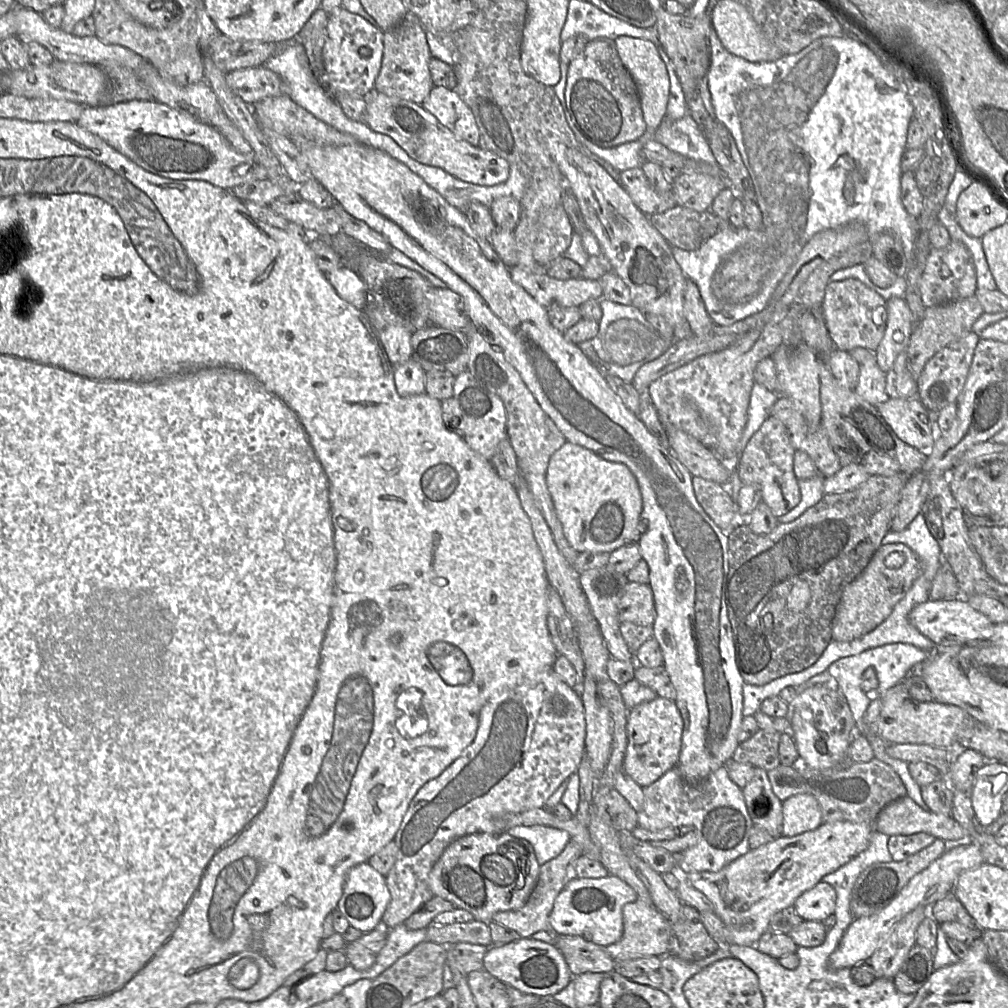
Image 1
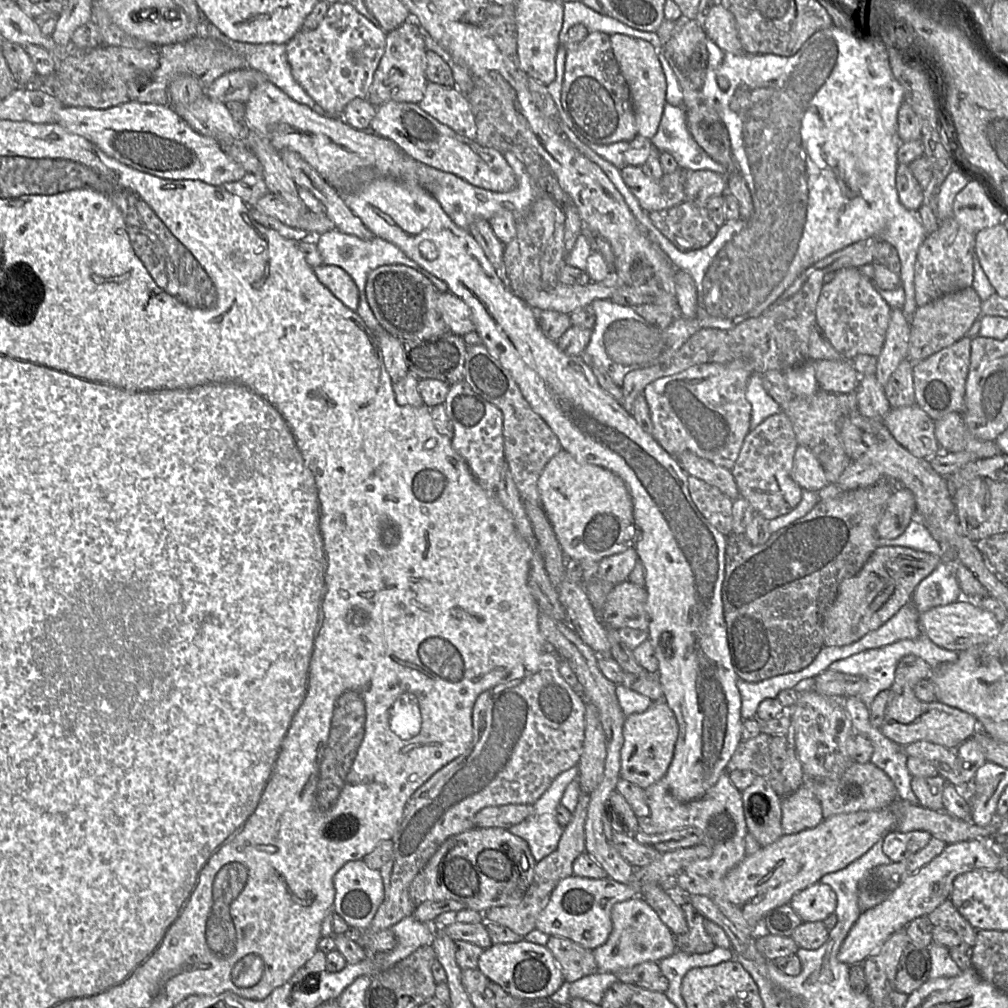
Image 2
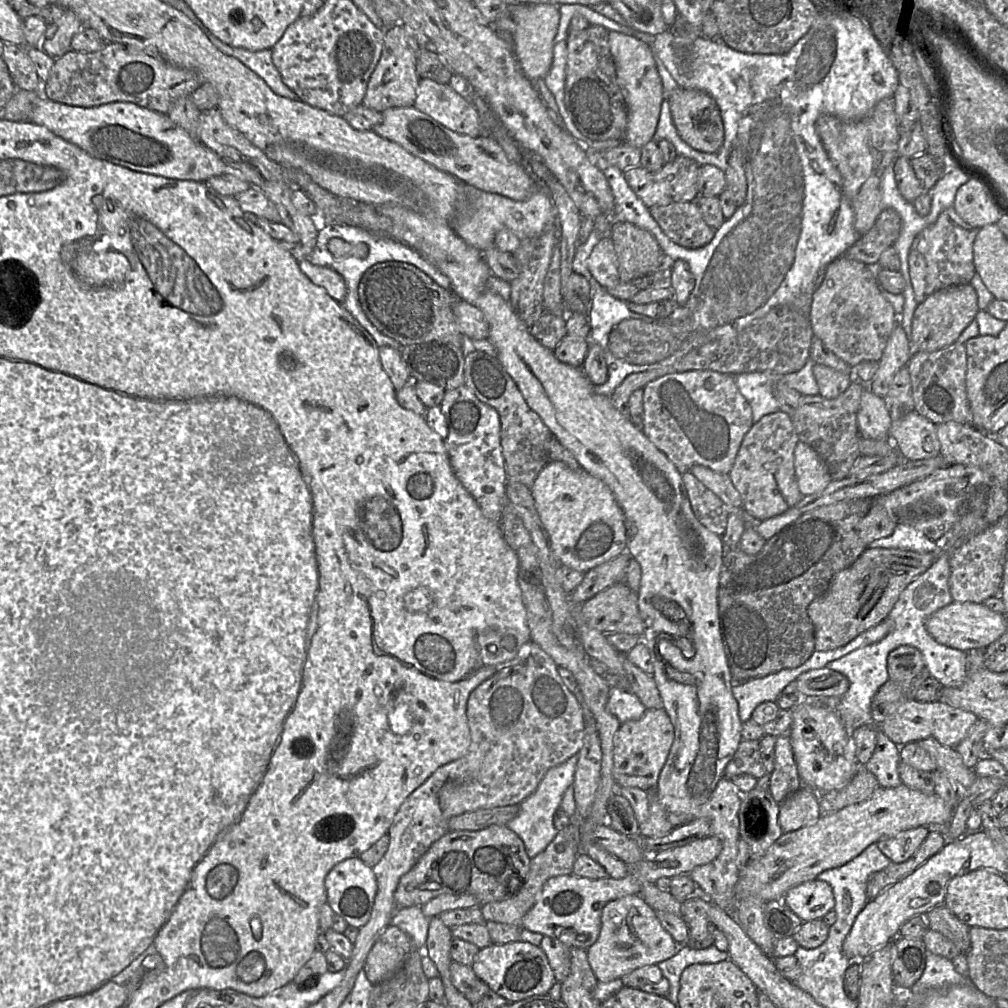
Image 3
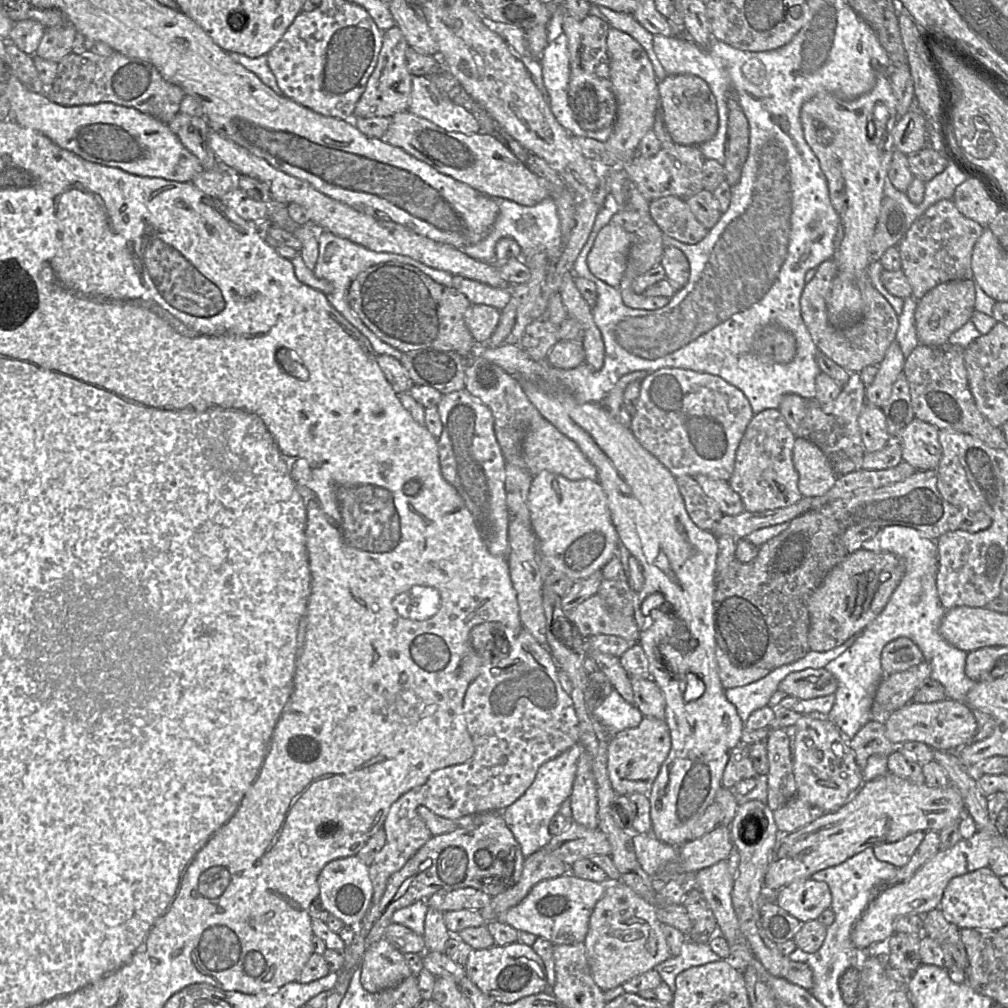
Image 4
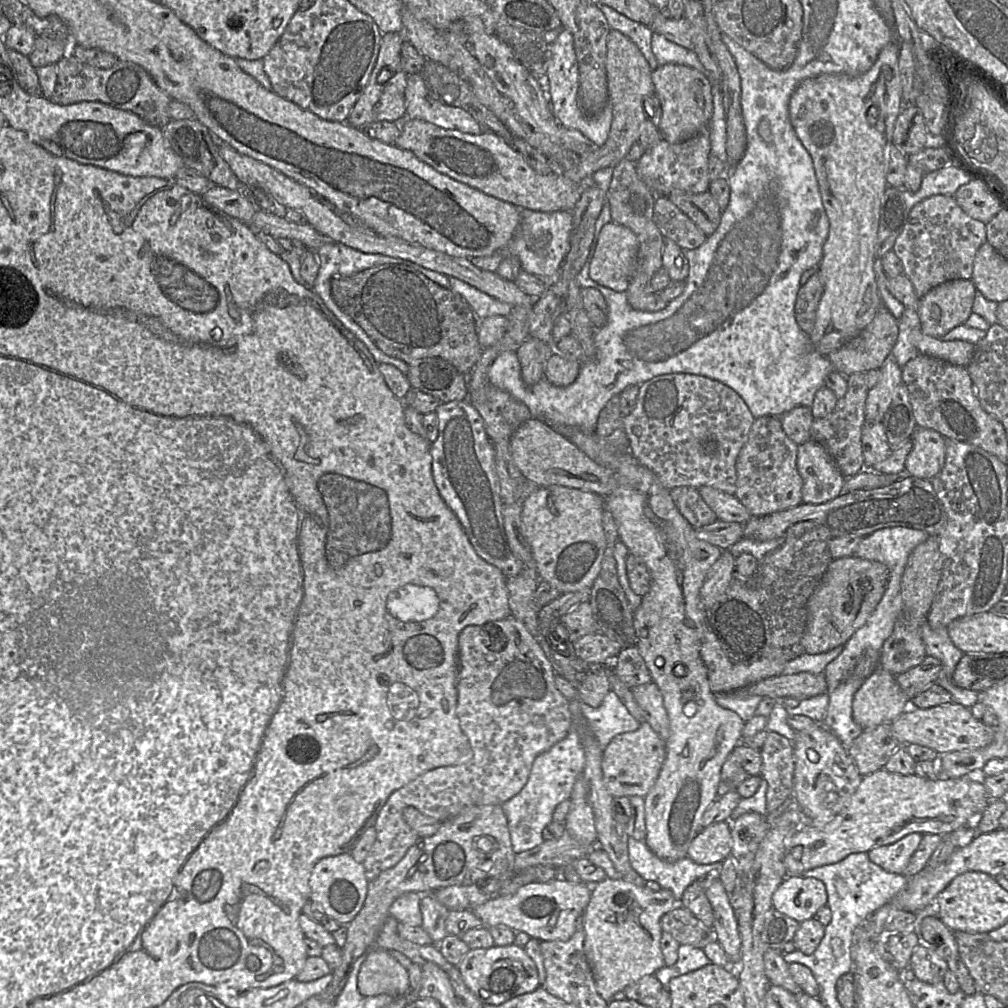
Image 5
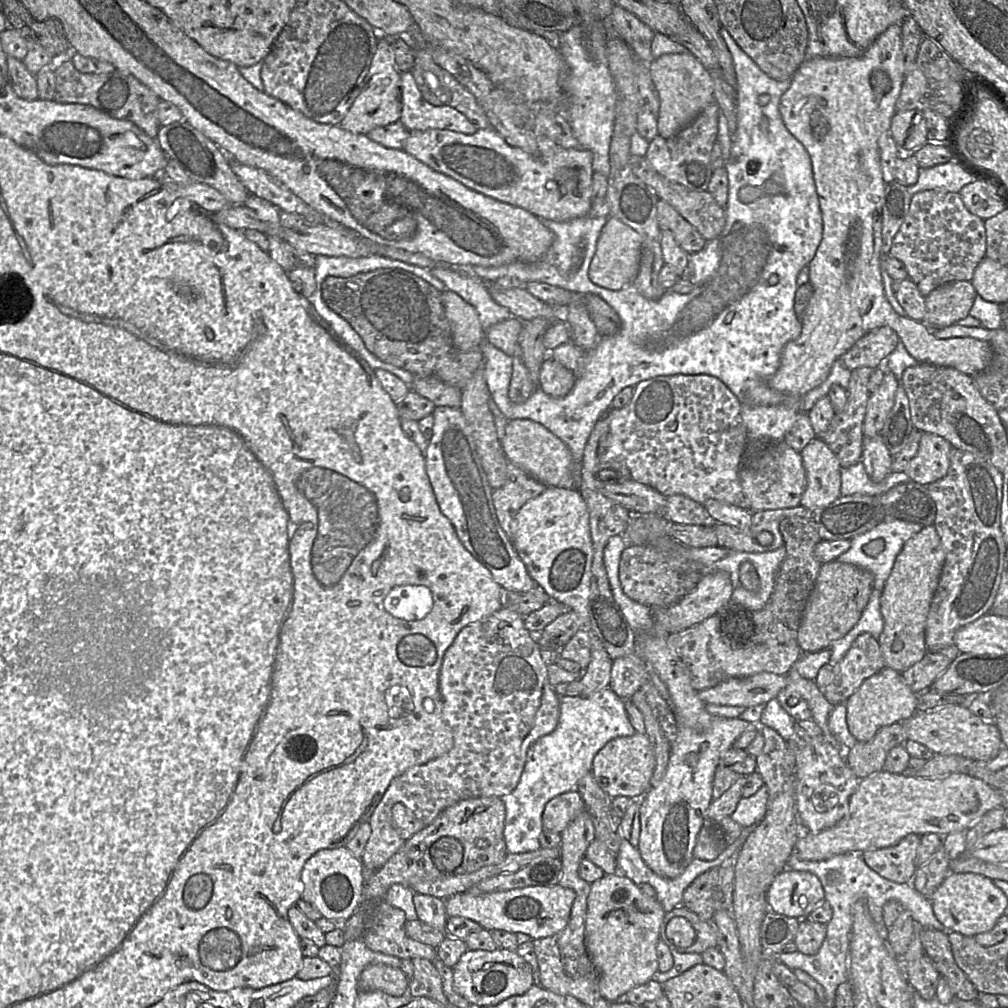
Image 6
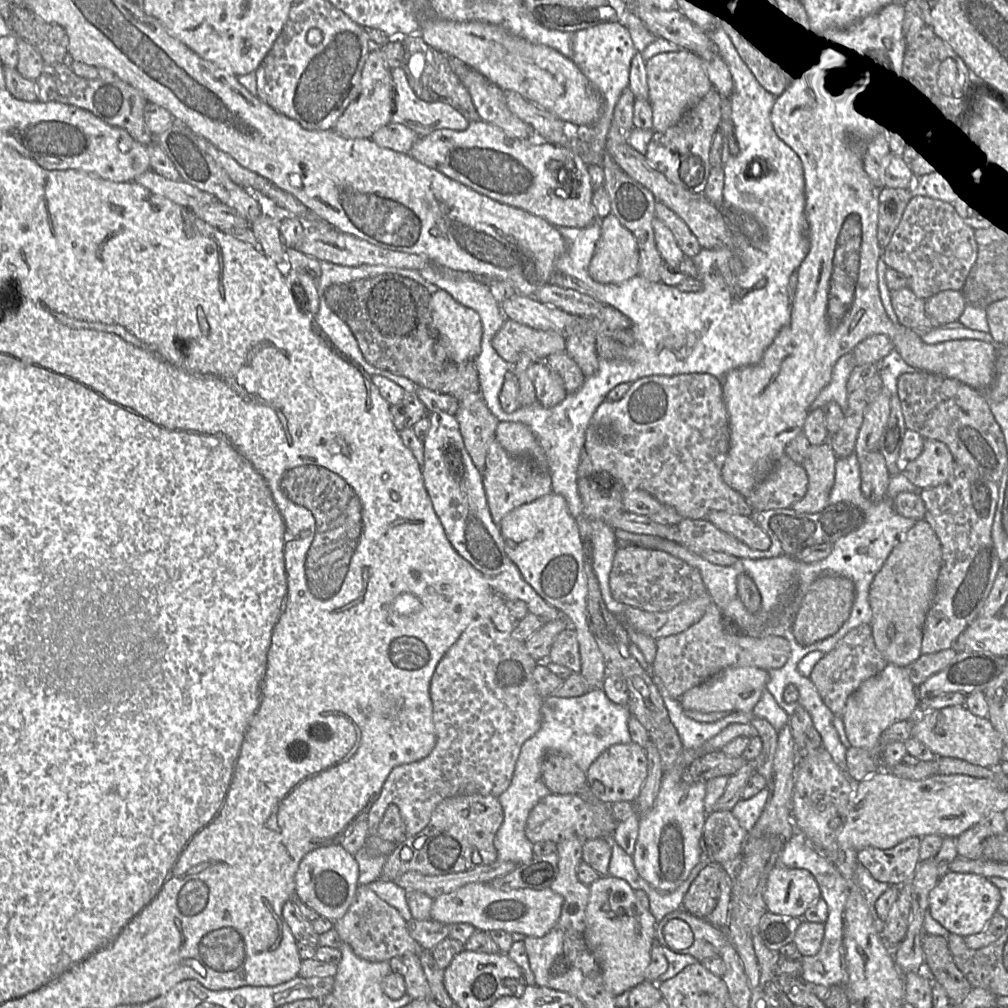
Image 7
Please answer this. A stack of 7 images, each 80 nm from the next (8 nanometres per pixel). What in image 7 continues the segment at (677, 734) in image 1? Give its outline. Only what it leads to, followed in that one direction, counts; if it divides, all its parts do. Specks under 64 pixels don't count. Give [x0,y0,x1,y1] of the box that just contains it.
[585,742,647,804]

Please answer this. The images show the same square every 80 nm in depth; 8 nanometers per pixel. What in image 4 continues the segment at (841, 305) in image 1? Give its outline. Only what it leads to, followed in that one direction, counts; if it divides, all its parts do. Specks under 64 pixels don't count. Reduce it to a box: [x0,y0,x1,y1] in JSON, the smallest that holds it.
[800,260,899,373]

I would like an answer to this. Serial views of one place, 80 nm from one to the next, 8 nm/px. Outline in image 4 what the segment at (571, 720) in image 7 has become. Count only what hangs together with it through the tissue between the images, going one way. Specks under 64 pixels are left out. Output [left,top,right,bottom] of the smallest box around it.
[501,689,644,858]

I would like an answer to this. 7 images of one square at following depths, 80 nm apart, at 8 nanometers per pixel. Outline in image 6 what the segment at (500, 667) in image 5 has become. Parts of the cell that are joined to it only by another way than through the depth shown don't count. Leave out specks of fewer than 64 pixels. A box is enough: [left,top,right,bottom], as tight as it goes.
[361,605,560,871]

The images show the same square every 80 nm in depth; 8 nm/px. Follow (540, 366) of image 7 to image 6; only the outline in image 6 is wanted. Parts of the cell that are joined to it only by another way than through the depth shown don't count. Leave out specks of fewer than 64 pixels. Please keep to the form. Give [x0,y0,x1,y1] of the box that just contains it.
[539,356,576,398]

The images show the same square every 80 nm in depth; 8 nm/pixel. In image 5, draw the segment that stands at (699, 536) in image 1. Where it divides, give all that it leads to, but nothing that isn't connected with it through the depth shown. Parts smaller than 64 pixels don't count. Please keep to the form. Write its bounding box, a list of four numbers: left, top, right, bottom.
[552,426,745,861]

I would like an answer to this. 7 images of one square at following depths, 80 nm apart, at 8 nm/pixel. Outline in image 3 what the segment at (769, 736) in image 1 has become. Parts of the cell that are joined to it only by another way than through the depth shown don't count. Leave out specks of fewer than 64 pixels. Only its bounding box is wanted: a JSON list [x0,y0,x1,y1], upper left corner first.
[724,740,766,780]

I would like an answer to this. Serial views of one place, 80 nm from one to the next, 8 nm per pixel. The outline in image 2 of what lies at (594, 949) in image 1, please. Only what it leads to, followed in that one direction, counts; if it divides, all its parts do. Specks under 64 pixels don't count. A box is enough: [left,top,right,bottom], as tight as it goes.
[546,936,599,983]

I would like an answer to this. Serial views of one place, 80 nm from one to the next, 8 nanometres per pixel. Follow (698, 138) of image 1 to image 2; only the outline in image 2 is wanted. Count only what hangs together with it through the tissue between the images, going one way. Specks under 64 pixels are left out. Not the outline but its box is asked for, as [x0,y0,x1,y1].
[650,102,729,176]

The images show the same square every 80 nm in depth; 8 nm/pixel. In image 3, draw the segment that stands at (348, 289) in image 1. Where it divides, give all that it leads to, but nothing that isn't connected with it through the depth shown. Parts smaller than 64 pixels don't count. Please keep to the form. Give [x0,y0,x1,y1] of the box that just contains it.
[299,260,347,304]

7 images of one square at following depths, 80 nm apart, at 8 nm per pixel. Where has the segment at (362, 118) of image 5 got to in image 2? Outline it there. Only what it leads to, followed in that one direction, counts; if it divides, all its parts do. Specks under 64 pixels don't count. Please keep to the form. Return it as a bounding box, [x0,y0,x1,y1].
[367,18,428,107]

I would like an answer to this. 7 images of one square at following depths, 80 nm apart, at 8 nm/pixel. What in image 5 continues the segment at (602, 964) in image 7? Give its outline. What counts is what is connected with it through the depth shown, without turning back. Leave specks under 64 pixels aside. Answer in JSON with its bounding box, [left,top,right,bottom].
[583,878,678,1002]

